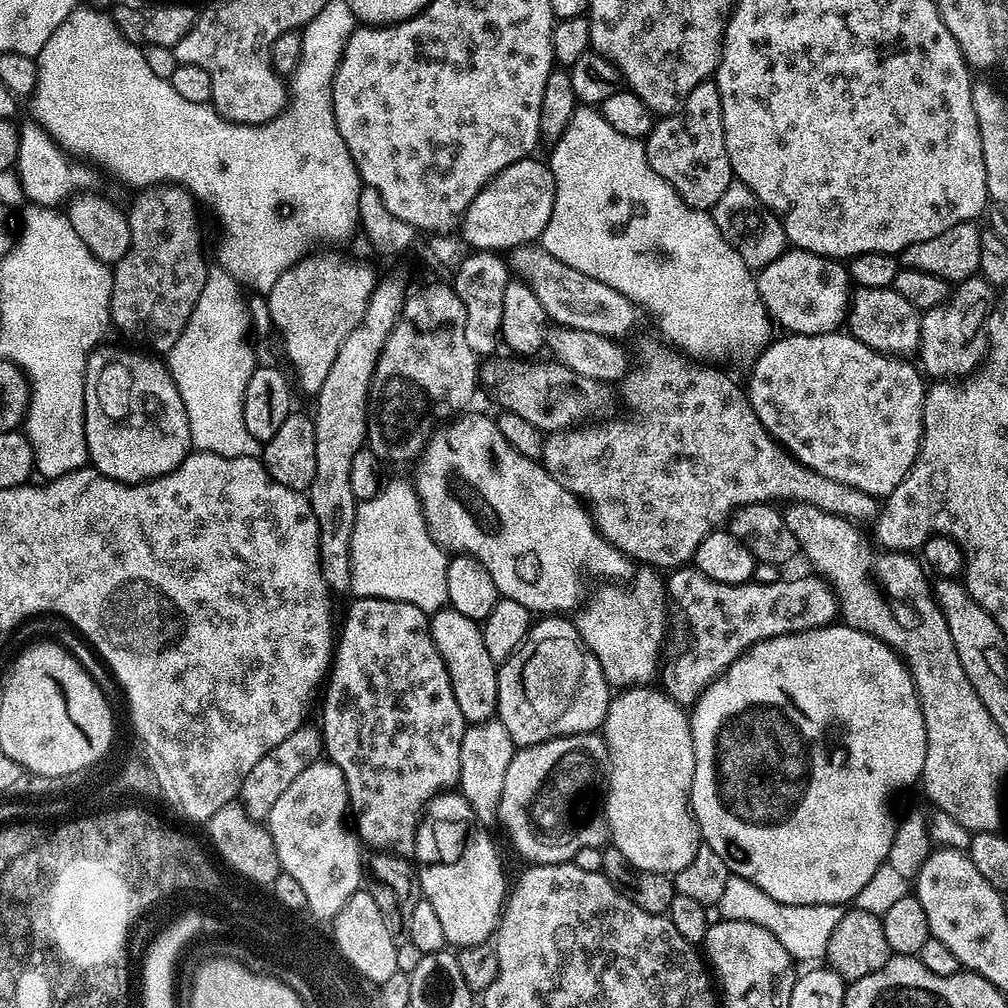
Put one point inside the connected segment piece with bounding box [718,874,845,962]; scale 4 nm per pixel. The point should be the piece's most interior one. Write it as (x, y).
(804, 931)

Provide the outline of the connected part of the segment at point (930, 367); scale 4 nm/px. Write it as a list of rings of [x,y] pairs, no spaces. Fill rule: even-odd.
[[[979,274],[959,281],[949,291],[942,306],[934,306],[920,317],[919,367],[925,377],[936,382],[967,378],[979,369],[988,354],[988,315],[998,299],[995,287]]]

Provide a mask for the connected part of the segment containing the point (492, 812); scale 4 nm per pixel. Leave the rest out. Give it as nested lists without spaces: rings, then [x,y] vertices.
[[[499,718],[487,720],[485,724],[473,724],[465,727],[462,734],[462,748],[458,750],[460,763],[460,783],[458,791],[474,810],[474,814],[485,826],[495,825],[500,819],[500,799],[502,785],[506,782],[506,769],[510,758],[517,750],[510,738],[510,730],[502,726]]]

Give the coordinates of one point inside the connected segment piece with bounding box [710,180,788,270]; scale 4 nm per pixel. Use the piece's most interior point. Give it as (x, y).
(753, 230)

